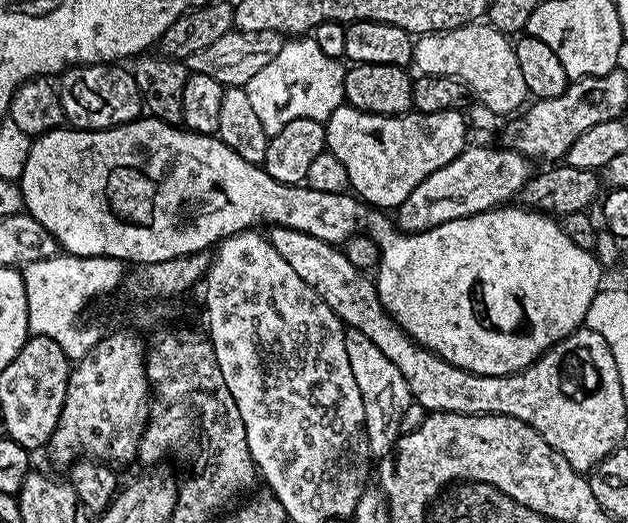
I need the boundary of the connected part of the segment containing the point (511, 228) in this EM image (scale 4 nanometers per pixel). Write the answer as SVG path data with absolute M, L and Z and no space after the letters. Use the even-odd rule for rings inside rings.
M138 118L129 124L120 124L117 128L96 130L82 130L72 126L52 128L30 143L27 166L23 166L19 187L24 211L33 216L35 222L39 222L39 226L43 226L43 230L50 232L66 253L75 256L110 256L133 266L167 262L171 258L190 256L196 252L212 249L229 236L235 235L236 232L244 232L254 226L261 226L257 224L278 228L313 226L309 224L317 224L320 220L325 224L342 224L345 228L353 228L358 224L361 227L358 229L364 230L372 236L381 249L379 267L375 272L375 283L381 305L392 316L393 321L401 325L401 329L411 339L416 340L421 347L428 348L430 352L441 356L447 362L480 376L510 376L512 372L522 372L528 368L548 348L555 346L560 340L567 338L585 324L587 310L591 306L595 294L602 287L603 269L598 264L594 253L579 250L579 246L566 234L564 227L554 217L544 212L530 210L524 206L516 206L517 208L498 206L492 211L463 217L461 220L449 221L446 224L437 225L433 229L427 229L425 232L402 234L395 230L390 221L390 225L385 221L386 213L384 211L366 206L356 195L349 192L323 194L323 190L311 190L308 186L275 182L275 178L271 178L271 174L267 174L264 167L239 158L239 154L235 154L235 150L231 150L231 146L227 146L216 135L201 136L198 132L182 130L180 127L164 124L163 121L152 118Z

